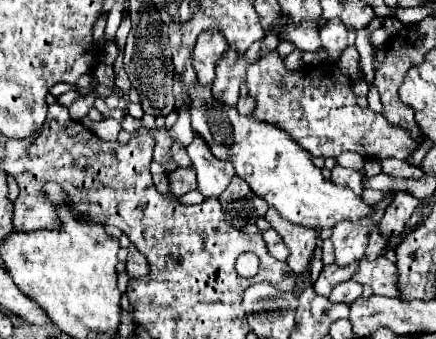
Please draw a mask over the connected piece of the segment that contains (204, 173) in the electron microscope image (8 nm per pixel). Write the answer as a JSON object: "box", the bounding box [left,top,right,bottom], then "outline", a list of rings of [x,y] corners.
{"box":[186,136,234,198],"outline":[[[198,136],[186,148],[186,152],[188,152],[192,166],[196,170],[196,176],[198,176],[198,190],[206,198],[220,196],[228,188],[228,184],[234,176],[234,168],[228,162],[214,158],[210,154],[210,150],[206,150],[206,142],[202,142],[202,138],[198,138]]]}

